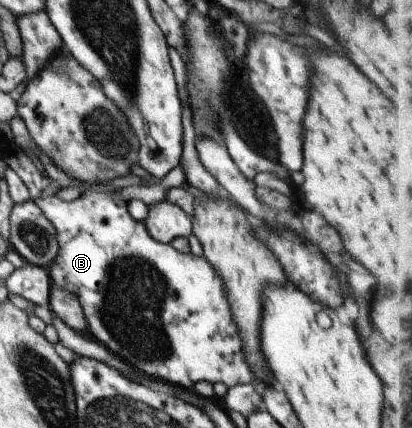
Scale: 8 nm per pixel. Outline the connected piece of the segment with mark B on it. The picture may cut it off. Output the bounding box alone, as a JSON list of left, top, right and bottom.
[34,190,259,392]

